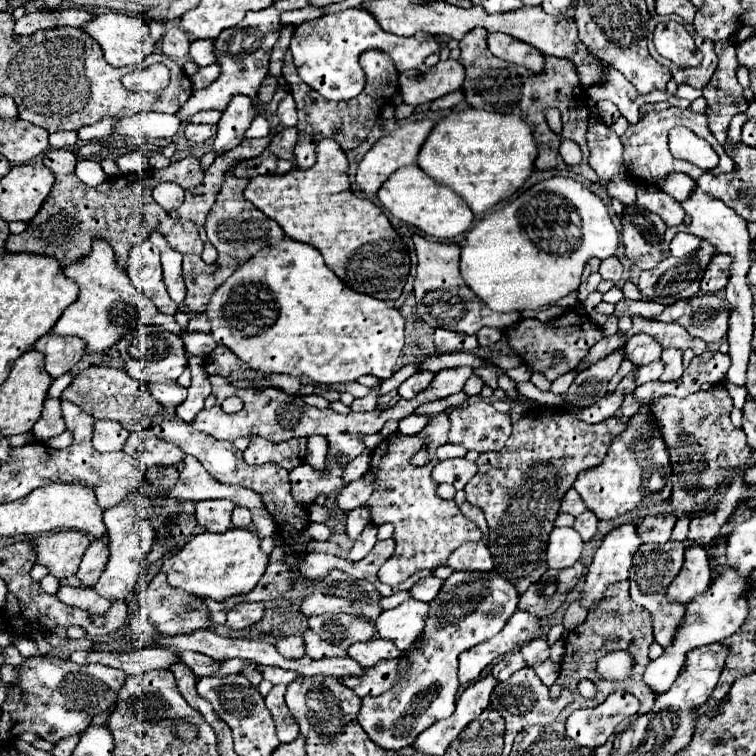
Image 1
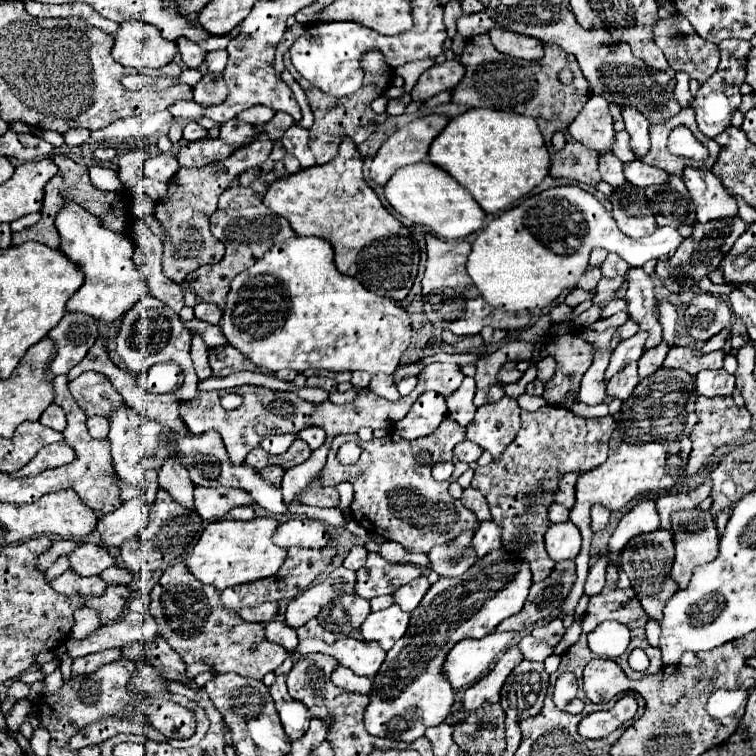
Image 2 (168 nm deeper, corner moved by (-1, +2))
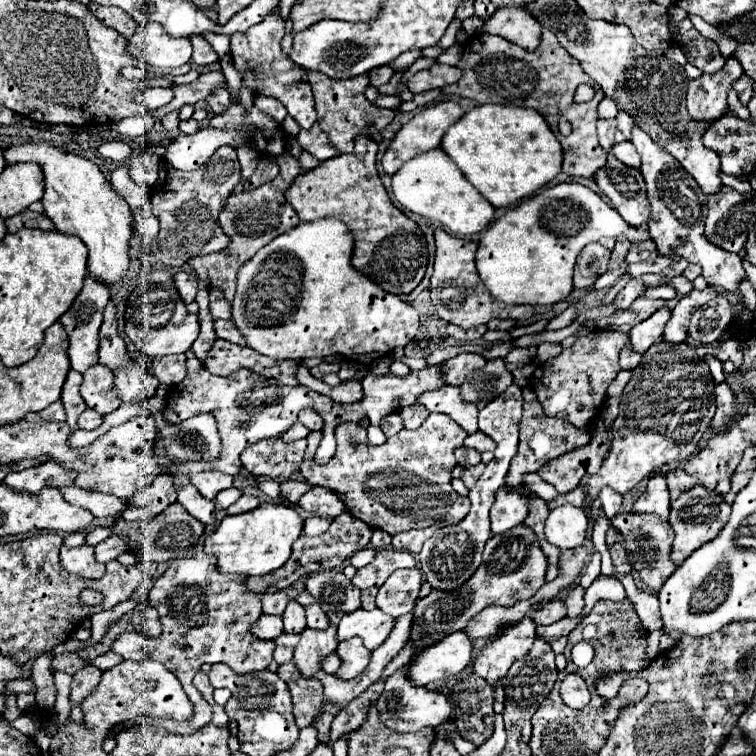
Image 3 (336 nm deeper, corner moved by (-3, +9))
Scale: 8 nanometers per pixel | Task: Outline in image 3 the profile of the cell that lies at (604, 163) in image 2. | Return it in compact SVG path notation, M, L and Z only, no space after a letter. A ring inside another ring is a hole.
M607 119L607 121L599 121L597 123L597 135L599 135L599 143L605 149L607 155L613 155L613 145L615 145L615 119Z

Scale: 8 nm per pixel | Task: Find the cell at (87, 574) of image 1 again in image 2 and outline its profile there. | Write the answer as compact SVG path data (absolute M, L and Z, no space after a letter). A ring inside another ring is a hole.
M143 496L123 502L115 512L103 514L97 524L97 532L103 538L105 548L119 548L127 538L135 536L149 522L149 508Z

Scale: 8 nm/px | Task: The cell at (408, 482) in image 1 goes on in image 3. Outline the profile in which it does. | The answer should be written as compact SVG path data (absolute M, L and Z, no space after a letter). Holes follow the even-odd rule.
M431 413L419 429L403 429L379 447L367 443L365 431L357 423L337 425L335 437L337 451L327 465L313 463L309 455L311 449L307 449L299 471L307 483L335 491L347 511L373 529L397 535L401 531L425 529L437 523L457 525L469 513L471 501L451 487L451 471L457 465L455 449L463 445L467 433L449 419L449 415Z

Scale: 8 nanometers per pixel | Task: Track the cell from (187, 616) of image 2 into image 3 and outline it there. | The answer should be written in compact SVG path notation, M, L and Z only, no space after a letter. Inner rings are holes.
M201 555L201 559L175 559L149 591L149 603L159 611L163 633L149 638L142 633L126 631L113 643L113 651L125 659L155 659L163 663L185 687L185 693L195 705L195 715L175 731L165 727L169 733L191 735L213 717L211 707L207 707L207 701L191 683L203 663L225 663L237 673L249 673L263 671L273 661L277 643L259 639L249 631L261 617L261 595L247 593L245 579L243 575L221 575L217 563L213 563L209 555Z

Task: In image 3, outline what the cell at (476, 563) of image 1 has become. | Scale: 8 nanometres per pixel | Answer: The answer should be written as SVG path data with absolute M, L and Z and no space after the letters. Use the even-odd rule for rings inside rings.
M503 485L497 491L497 499L491 507L491 533L499 535L517 527L521 519L525 519L525 511L525 499L521 499L521 495L509 495Z

